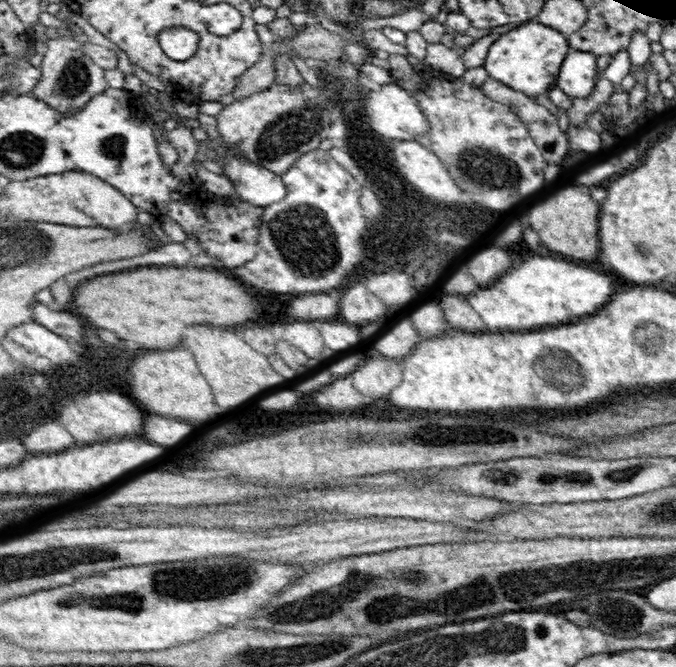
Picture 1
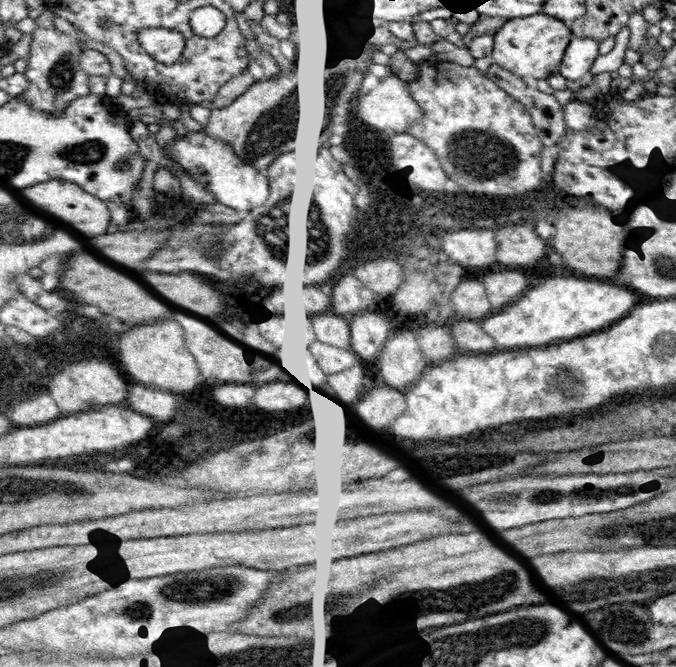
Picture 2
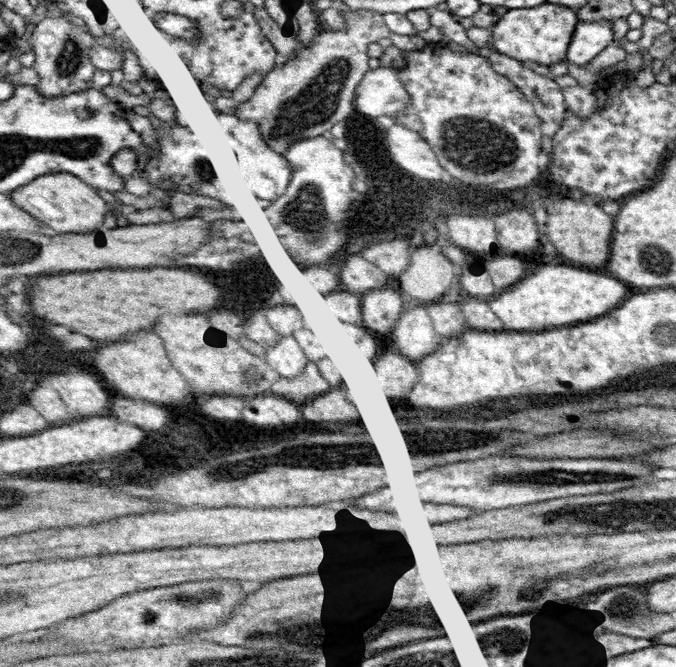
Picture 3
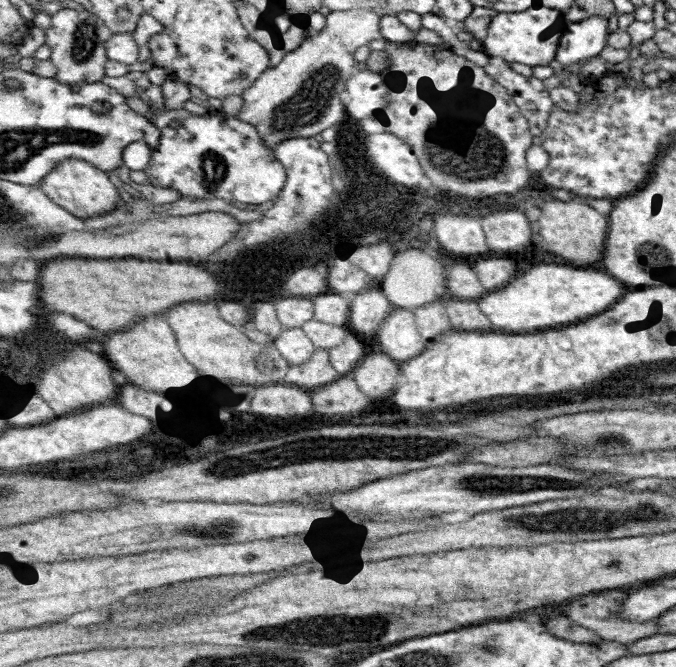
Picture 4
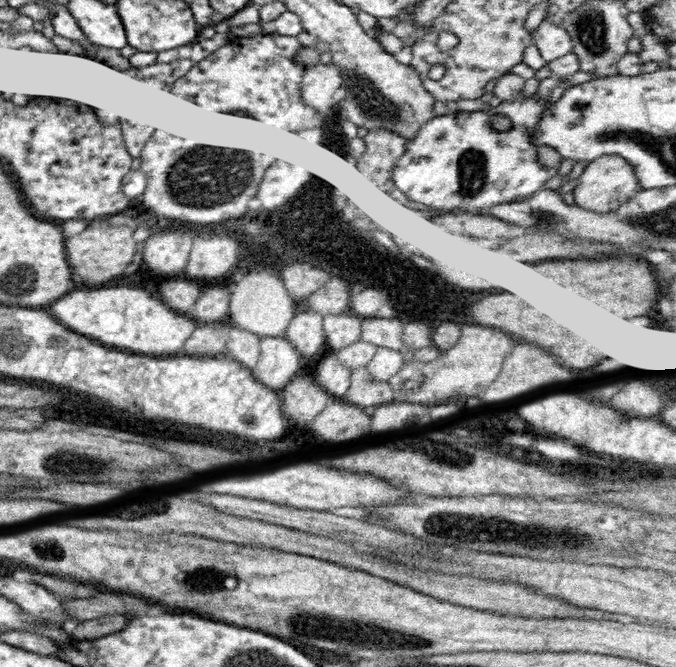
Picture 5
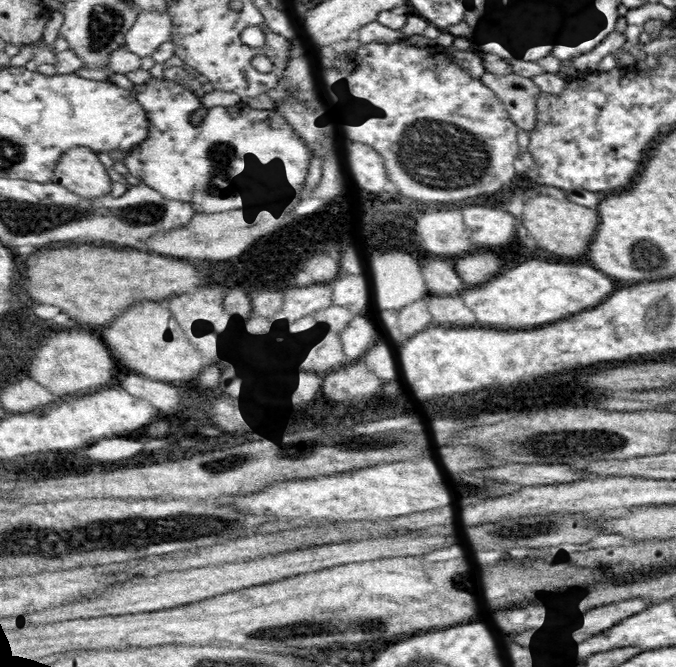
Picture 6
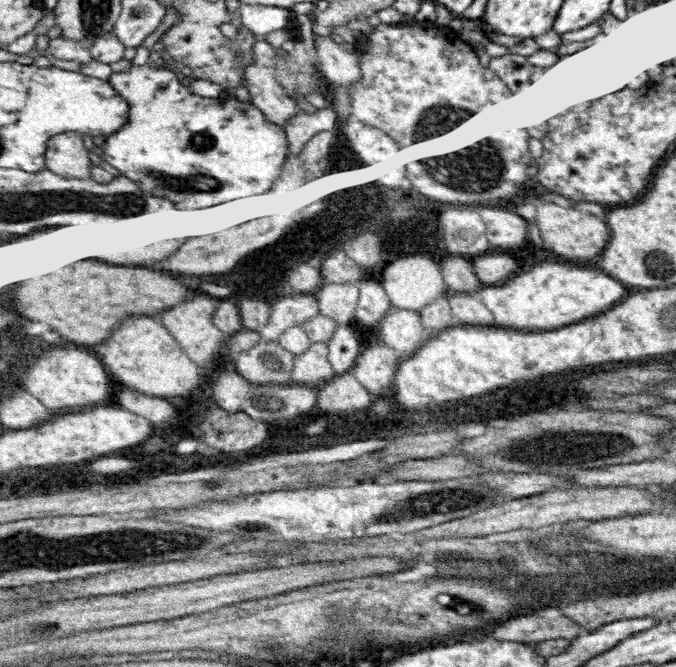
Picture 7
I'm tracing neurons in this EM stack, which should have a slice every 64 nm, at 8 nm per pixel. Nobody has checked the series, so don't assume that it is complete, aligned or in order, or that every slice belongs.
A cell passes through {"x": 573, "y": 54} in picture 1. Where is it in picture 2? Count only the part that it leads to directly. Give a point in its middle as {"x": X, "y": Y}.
{"x": 578, "y": 62}

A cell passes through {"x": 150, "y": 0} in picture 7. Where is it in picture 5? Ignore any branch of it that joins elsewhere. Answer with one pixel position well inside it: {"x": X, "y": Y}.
{"x": 552, "y": 42}

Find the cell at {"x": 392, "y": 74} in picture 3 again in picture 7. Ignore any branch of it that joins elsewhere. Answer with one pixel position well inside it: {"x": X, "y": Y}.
{"x": 341, "y": 64}

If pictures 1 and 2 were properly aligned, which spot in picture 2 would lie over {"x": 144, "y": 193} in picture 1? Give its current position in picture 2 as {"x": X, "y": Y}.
{"x": 124, "y": 200}

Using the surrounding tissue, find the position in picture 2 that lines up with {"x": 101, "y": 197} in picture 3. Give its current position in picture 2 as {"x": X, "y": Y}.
{"x": 101, "y": 201}

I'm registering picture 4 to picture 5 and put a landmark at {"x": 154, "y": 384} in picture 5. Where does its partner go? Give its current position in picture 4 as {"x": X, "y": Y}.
{"x": 521, "y": 357}

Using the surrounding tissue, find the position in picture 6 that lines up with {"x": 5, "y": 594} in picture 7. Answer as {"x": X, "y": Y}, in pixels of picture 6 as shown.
{"x": 5, "y": 585}

